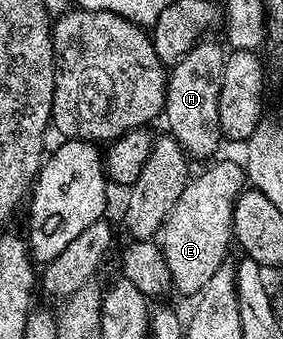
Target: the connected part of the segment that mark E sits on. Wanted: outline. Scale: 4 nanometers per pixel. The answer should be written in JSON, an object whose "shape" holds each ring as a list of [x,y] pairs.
{"shape":[[[218,160],[211,162],[216,164],[208,163],[208,168],[200,176],[192,175],[188,179],[185,190],[181,190],[181,198],[177,198],[157,237],[167,272],[171,275],[172,289],[188,298],[198,294],[228,259],[227,247],[233,244],[232,212],[236,198],[245,191],[244,165]]]}

